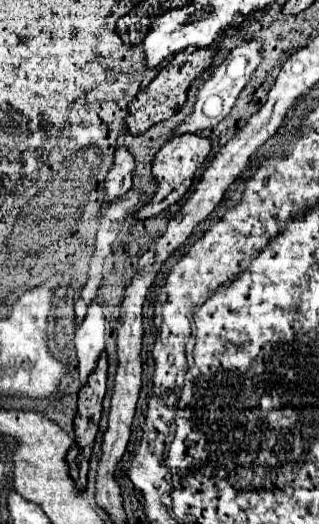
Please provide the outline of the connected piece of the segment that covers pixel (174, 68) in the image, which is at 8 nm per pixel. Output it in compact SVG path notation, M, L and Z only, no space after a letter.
M217 43L205 47L205 49L185 49L181 53L177 53L167 65L165 69L159 71L159 75L149 83L149 87L145 87L137 99L129 105L129 115L125 119L127 129L131 135L139 135L143 131L147 131L151 125L169 119L175 111L179 111L183 107L183 103L187 101L187 91L191 87L191 83L199 77L203 77L207 73L207 69L213 63L213 55L217 53Z

